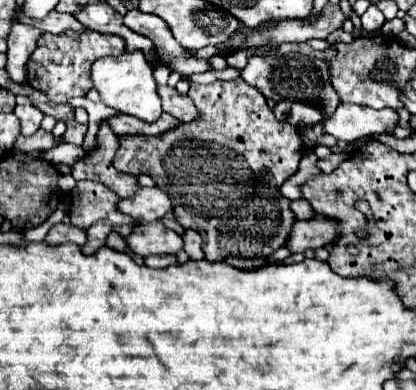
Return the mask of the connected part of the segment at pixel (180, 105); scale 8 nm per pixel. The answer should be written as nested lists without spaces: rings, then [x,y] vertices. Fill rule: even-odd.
[[[160,86],[160,96],[162,96],[164,112],[172,114],[174,118],[182,122],[192,122],[198,116],[194,102],[186,94],[180,94],[176,88]]]

